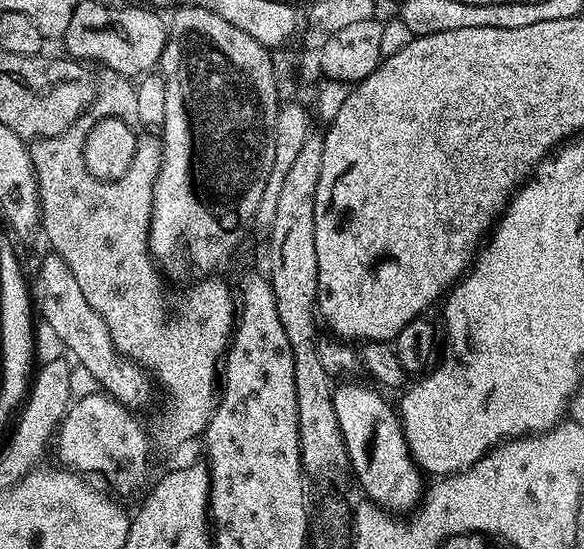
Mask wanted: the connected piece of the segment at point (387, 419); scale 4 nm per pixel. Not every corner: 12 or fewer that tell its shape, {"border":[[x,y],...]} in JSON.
{"border":[[336,384],[333,407],[366,500],[414,510],[424,474],[396,406]]}

